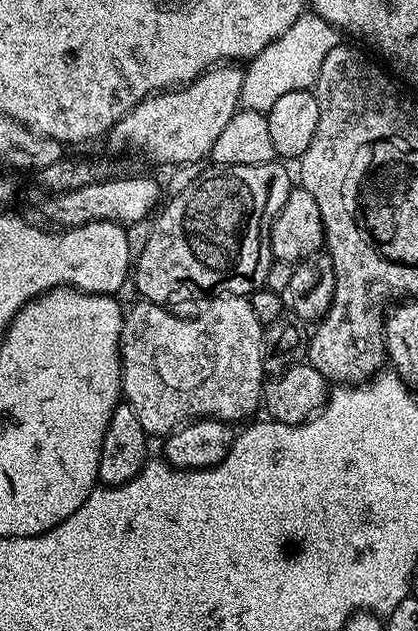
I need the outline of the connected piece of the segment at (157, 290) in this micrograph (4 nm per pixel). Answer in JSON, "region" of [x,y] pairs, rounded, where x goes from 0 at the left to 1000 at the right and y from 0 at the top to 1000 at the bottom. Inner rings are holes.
{"region":[[[656,252],[605,263],[514,260],[502,265],[478,279],[462,281],[400,325],[392,322],[359,350],[361,361],[349,363],[342,395],[318,412],[318,450],[323,444],[323,456],[342,468],[335,471],[344,477],[397,483],[409,456],[426,450],[459,450],[467,456],[524,456],[514,460],[589,471],[603,468],[608,456],[627,458],[636,452],[653,407],[646,391],[634,390],[634,371],[646,369],[648,347],[667,338],[672,319],[696,306],[701,287],[687,274],[689,261]]]}

